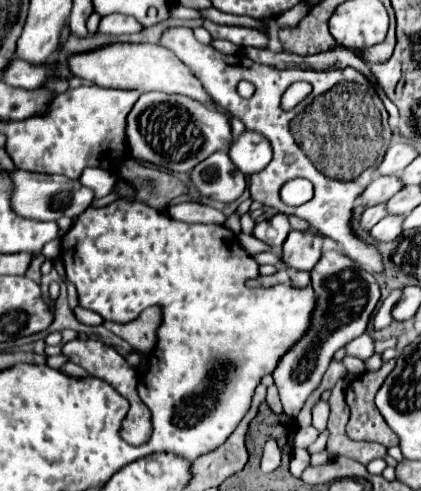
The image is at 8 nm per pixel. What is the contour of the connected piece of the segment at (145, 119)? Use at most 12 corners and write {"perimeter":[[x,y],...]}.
{"perimeter":[[146,92],[128,114],[140,162],[190,168],[228,152],[228,116]]}

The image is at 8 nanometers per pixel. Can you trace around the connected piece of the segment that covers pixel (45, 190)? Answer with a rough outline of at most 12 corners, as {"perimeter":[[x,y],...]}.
{"perimeter":[[8,172],[22,218],[76,218],[92,190],[64,176]]}

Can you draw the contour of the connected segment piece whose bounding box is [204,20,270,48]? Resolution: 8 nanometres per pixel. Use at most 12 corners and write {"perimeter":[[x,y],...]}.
{"perimeter":[[204,20],[212,38],[236,46],[268,48],[268,34],[256,28],[222,26]]}

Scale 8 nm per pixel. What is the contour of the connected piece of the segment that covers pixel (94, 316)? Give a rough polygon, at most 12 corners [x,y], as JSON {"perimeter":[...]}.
{"perimeter":[[77,306],[73,312],[86,325],[104,322],[98,313]]}

